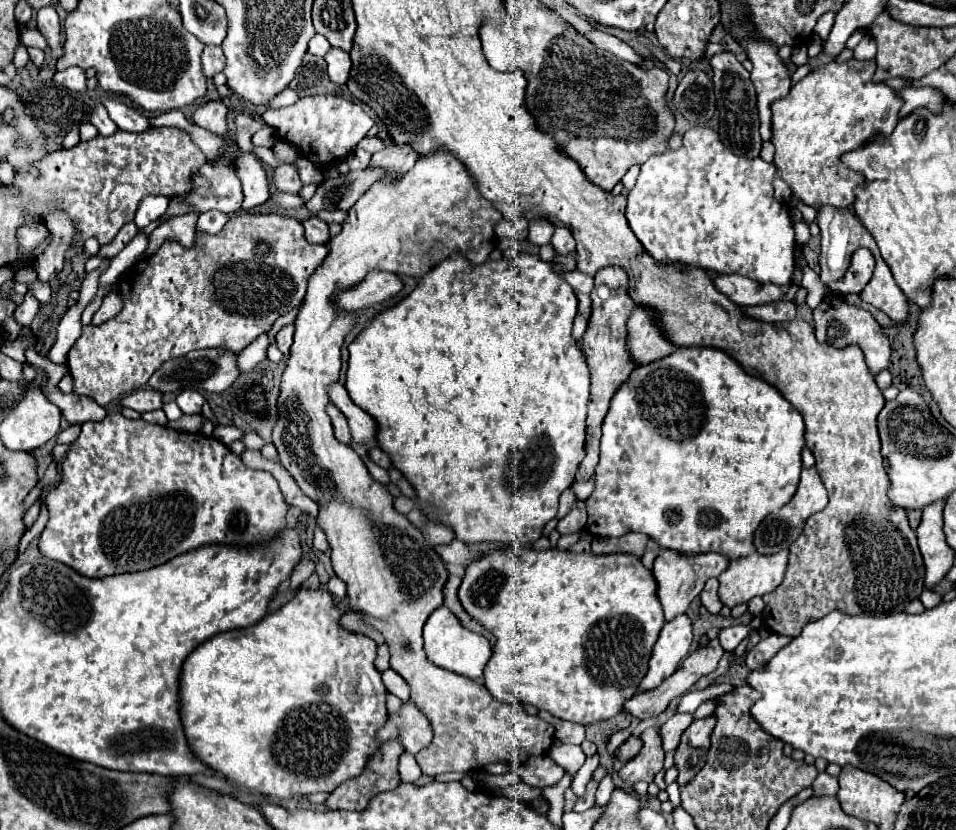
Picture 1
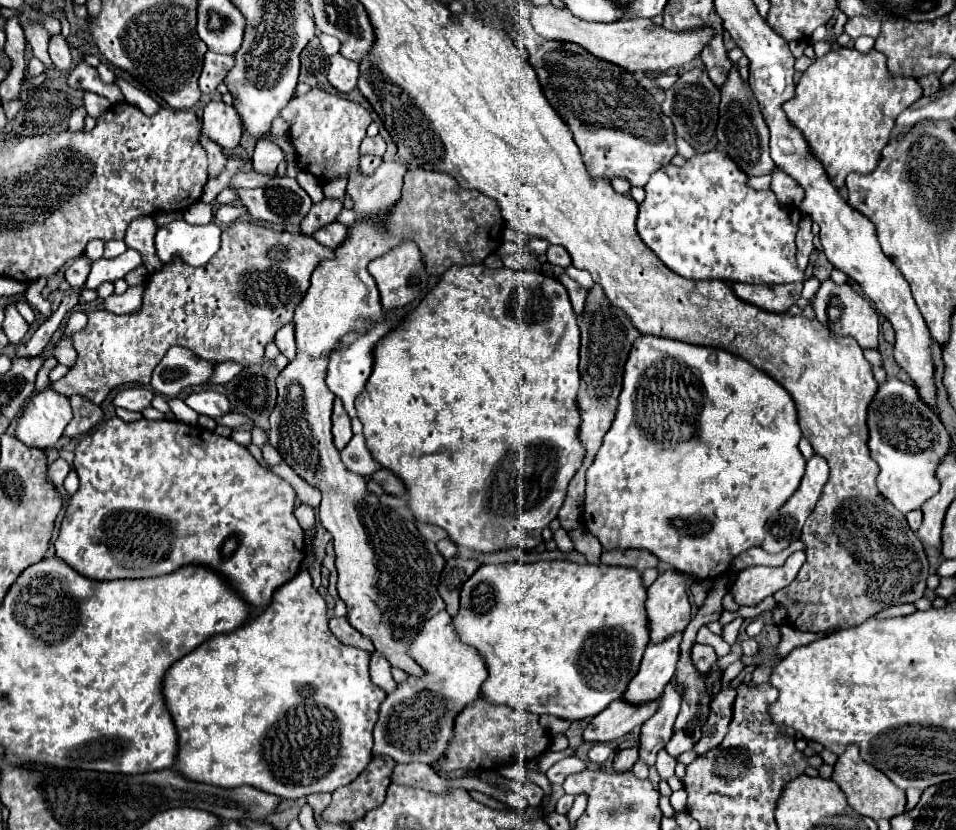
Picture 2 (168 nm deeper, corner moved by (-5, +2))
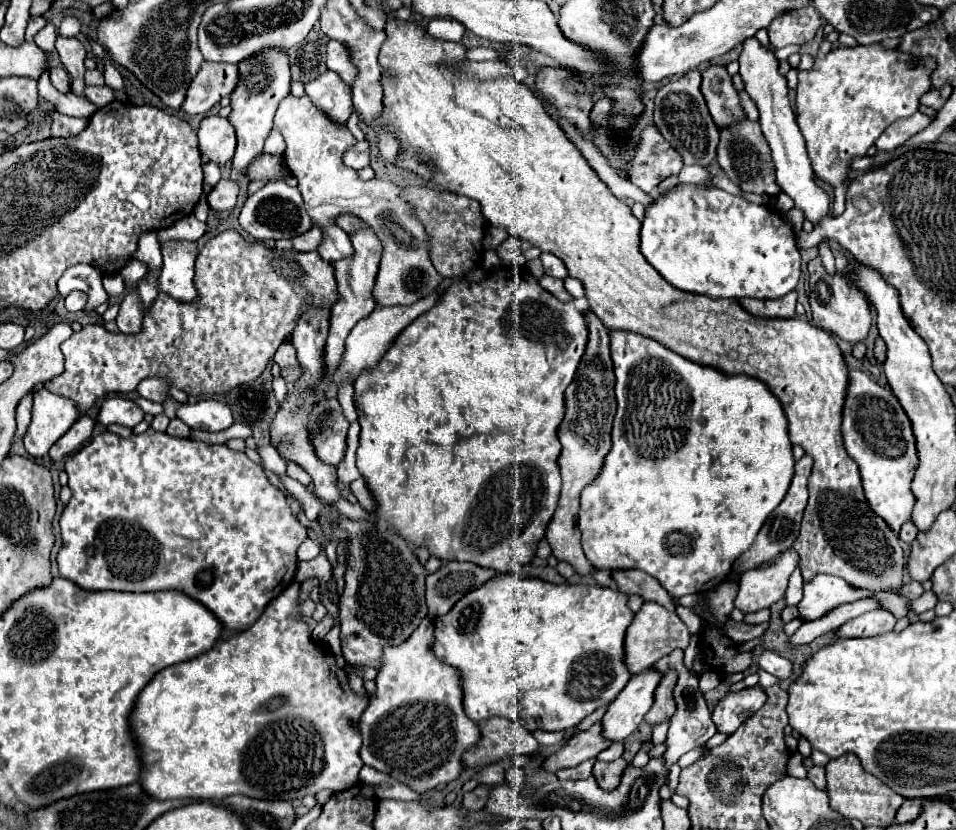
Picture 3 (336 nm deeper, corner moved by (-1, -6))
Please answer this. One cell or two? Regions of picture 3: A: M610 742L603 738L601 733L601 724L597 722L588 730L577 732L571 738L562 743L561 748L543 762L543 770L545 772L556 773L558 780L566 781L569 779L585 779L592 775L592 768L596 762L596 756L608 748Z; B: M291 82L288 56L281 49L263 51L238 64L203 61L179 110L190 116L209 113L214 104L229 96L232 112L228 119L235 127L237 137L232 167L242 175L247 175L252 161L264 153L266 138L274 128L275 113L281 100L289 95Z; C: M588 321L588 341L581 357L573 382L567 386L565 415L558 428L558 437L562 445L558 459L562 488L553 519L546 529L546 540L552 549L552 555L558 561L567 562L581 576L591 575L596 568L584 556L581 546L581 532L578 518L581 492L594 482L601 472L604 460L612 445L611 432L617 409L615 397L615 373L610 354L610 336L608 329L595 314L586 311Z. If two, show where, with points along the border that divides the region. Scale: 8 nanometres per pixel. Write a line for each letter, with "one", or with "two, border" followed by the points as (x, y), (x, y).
A: two, border (595, 759), (592, 757), (584, 759), (574, 766), (564, 767), (555, 772)
B: two, border (238, 64), (238, 79), (230, 96)
C: one

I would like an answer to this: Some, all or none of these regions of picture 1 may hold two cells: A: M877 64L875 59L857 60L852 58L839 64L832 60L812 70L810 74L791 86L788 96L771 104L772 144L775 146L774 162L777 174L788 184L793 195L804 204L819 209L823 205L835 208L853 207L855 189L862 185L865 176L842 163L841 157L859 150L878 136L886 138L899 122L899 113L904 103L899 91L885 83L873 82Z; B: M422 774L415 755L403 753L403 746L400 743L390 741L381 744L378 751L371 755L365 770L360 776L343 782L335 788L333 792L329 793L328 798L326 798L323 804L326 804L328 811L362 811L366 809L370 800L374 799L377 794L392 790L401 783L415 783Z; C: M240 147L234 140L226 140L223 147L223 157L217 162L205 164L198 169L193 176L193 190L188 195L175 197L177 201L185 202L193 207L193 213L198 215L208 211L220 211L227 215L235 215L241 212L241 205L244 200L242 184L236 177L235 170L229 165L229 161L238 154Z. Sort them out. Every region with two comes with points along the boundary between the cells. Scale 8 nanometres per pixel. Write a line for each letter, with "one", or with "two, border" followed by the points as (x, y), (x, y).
A: one
B: two, border (403, 753), (397, 763), (397, 773), (401, 782)
C: one

